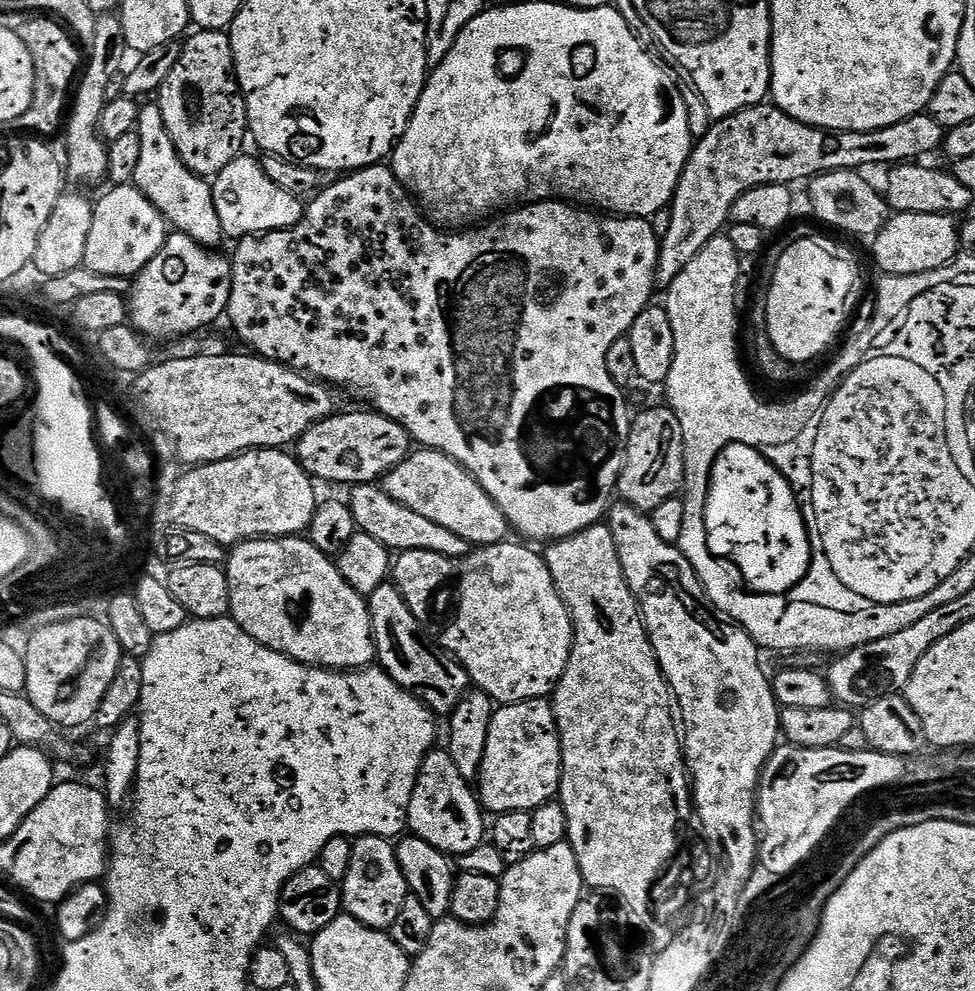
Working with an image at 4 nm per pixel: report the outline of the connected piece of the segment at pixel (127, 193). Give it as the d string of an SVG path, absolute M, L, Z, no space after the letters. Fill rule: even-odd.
M135 183L117 184L109 189L100 201L95 201L83 267L98 270L98 274L134 278L160 253L168 241L170 225Z

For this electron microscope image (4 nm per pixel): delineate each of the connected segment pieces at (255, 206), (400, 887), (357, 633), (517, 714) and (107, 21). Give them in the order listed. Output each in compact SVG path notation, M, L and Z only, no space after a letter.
M241 154L226 170L222 170L211 181L214 210L218 210L218 222L222 222L225 237L239 242L246 236L260 236L270 232L281 232L294 228L304 216L306 207L301 197L290 194L272 182L259 159Z
M361 835L352 840L350 870L342 881L342 908L367 928L391 929L394 918L402 911L402 902L409 898L408 883L398 866L396 850L391 839Z
M299 535L266 536L258 540L243 540L241 544L235 545L227 553L226 571L228 574L228 585L230 586L231 619L236 620L238 626L242 626L242 630L246 630L246 634L250 634L250 638L254 638L262 646L266 646L275 652L281 652L283 656L289 656L290 659L297 660L299 664L310 664L313 668L359 670L377 663L376 640L372 637L372 615L368 609L367 599L357 594L354 586L350 586L350 582L346 582L346 578L336 569L333 557L322 550L318 550L318 546L314 546L311 539Z
M547 699L506 704L493 711L484 755L483 780L484 785L478 788L478 799L492 814L532 813L548 801L557 799L560 790L560 732L556 729L556 716Z
M97 15L94 36L91 37L90 44L92 44L92 57L89 60L87 57L86 67L79 77L78 87L75 89L74 99L70 104L70 115L66 120L66 132L68 128L66 176L71 183L73 180L76 183L73 185L76 186L84 186L80 184L105 183L109 179L109 145L100 134L100 119L110 99L108 95L110 82L121 75L120 67L124 64L124 55L129 55L130 52L119 15Z

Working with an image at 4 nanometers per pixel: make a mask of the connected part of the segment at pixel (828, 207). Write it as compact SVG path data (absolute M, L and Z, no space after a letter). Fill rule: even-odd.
M859 171L823 172L807 181L808 200L812 203L812 212L824 224L837 228L840 232L849 232L852 236L876 237L890 219L887 199L872 189L868 180L863 180Z

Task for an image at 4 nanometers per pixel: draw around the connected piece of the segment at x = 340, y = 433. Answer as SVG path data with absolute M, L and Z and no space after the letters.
M375 410L367 411L341 411L339 414L327 416L304 432L295 445L294 452L309 476L317 481L325 480L328 484L374 484L387 476L407 456L412 455L412 436L398 421L386 418Z

